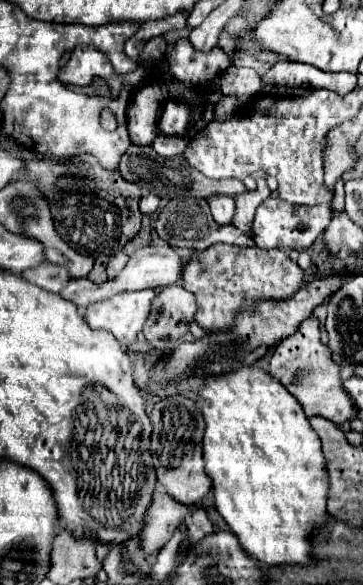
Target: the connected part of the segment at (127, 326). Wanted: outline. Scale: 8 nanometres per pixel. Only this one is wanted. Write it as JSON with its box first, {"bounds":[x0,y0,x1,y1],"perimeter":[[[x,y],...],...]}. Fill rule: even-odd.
{"bounds":[84,289,156,343],"perimeter":[[[152,289],[124,291],[106,301],[88,305],[84,317],[90,327],[110,331],[120,343],[132,343],[150,315],[154,297],[156,293]]]}

